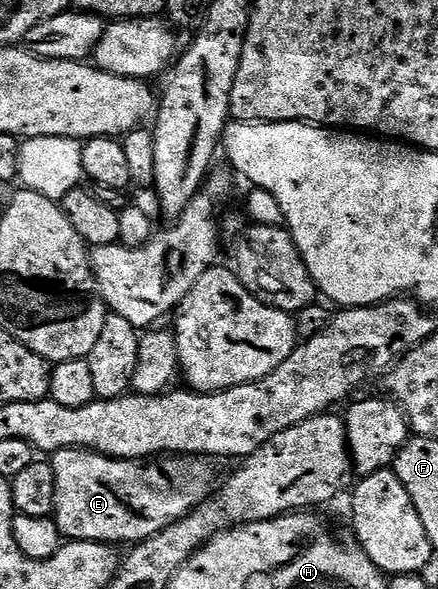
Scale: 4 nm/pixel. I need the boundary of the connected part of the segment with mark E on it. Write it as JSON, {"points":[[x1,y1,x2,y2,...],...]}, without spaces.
{"points":[[64,448,52,453,55,470,53,520,66,541,90,540,96,544,132,546,167,530,215,491,213,472,204,459,177,462,169,480,149,481,135,460,112,460,89,448]]}

